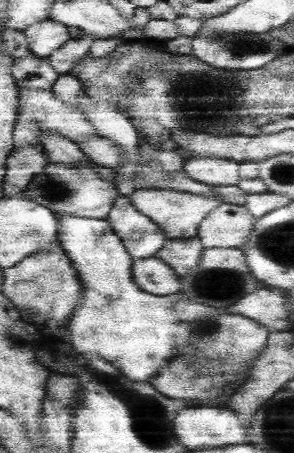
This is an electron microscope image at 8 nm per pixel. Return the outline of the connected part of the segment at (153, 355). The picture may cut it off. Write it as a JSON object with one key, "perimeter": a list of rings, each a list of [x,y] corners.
{"perimeter":[[[54,211],[54,216],[57,220],[57,236],[60,244],[72,258],[75,268],[80,271],[80,279],[84,285],[88,285],[88,298],[84,298],[84,302],[80,302],[70,318],[68,330],[72,332],[74,346],[78,350],[86,350],[92,354],[98,352],[99,356],[104,356],[110,362],[114,362],[116,366],[120,366],[124,370],[124,374],[130,378],[148,380],[162,366],[162,360],[166,362],[166,358],[174,356],[174,352],[176,352],[176,346],[170,344],[170,340],[168,340],[168,328],[172,324],[178,324],[178,322],[172,322],[172,318],[178,318],[178,312],[174,308],[188,310],[186,322],[196,324],[196,304],[188,302],[180,294],[154,296],[154,294],[146,294],[140,288],[136,288],[132,282],[133,278],[130,276],[134,258],[127,253],[122,239],[115,235],[107,218],[93,219],[89,216],[60,211]]]}

